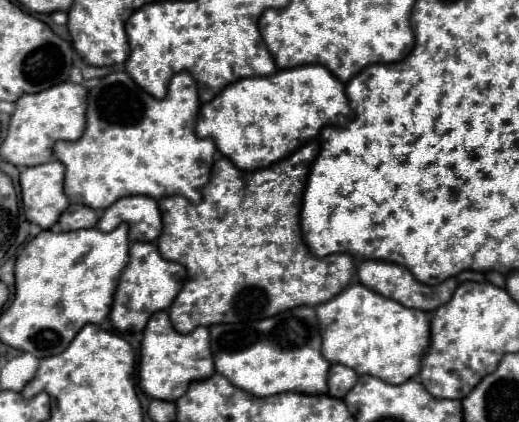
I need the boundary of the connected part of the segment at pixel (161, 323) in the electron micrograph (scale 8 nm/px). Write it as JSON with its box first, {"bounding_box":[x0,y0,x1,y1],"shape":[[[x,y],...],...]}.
{"bounding_box":[139,311,215,401],"shape":[[[167,311],[151,315],[143,341],[141,341],[141,361],[139,361],[139,387],[153,399],[177,401],[193,381],[207,379],[215,373],[213,355],[209,347],[209,329],[197,327],[195,331],[181,335],[173,329]]]}

